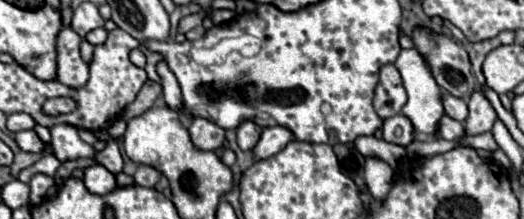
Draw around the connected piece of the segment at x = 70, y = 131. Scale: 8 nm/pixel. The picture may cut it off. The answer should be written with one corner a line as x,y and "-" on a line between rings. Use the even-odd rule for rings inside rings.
56,124
50,128
52,132
52,148
54,148
54,156
60,162
68,162
68,160
76,160
76,158
92,158
96,154
96,150
82,142
76,128
70,124

